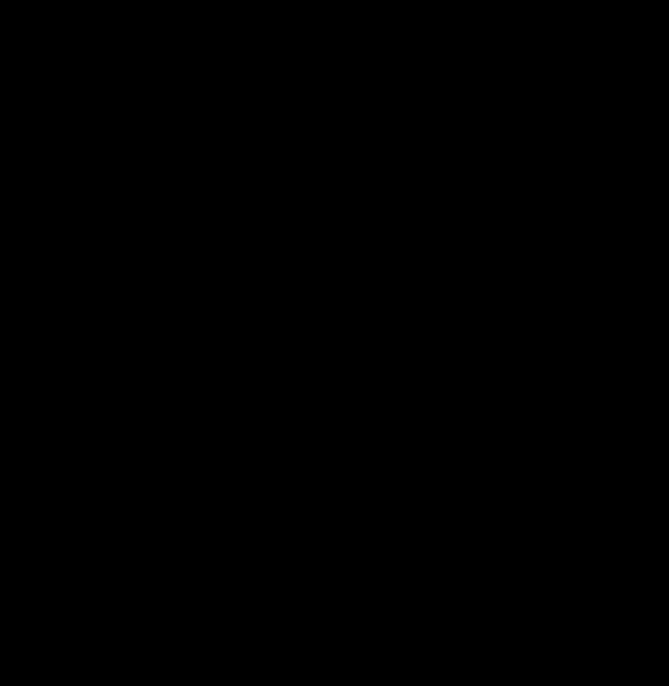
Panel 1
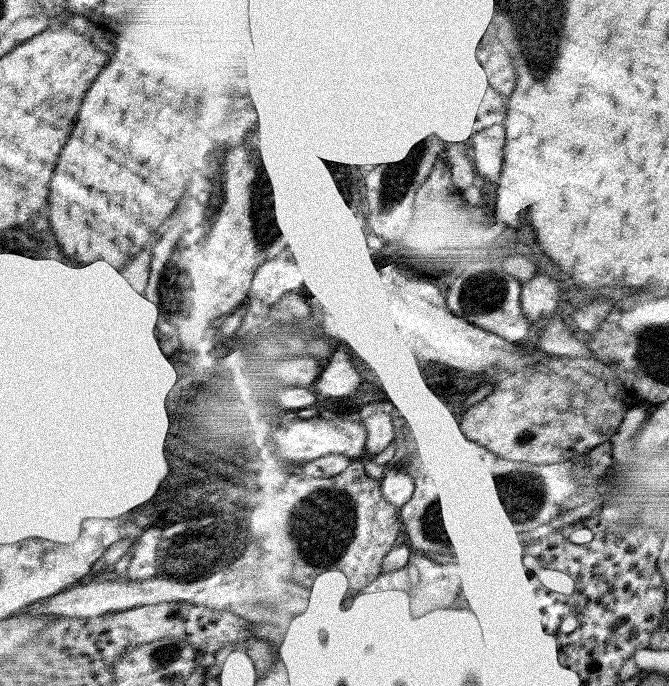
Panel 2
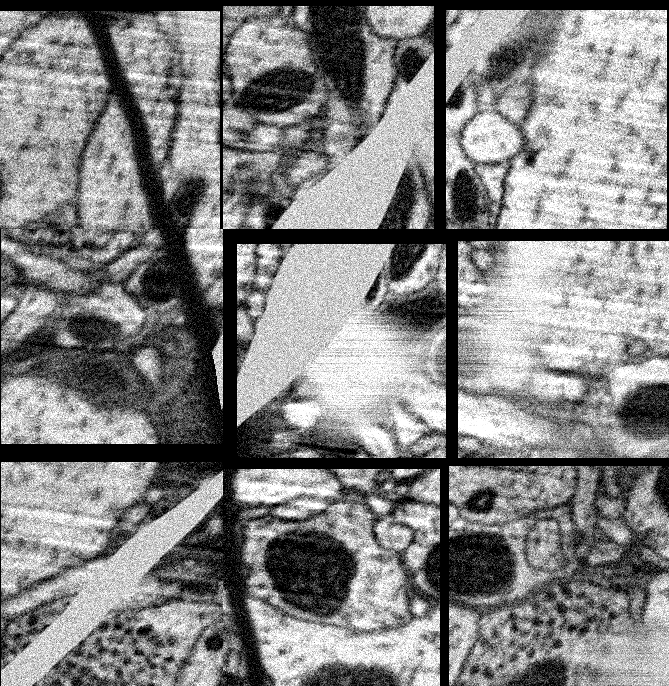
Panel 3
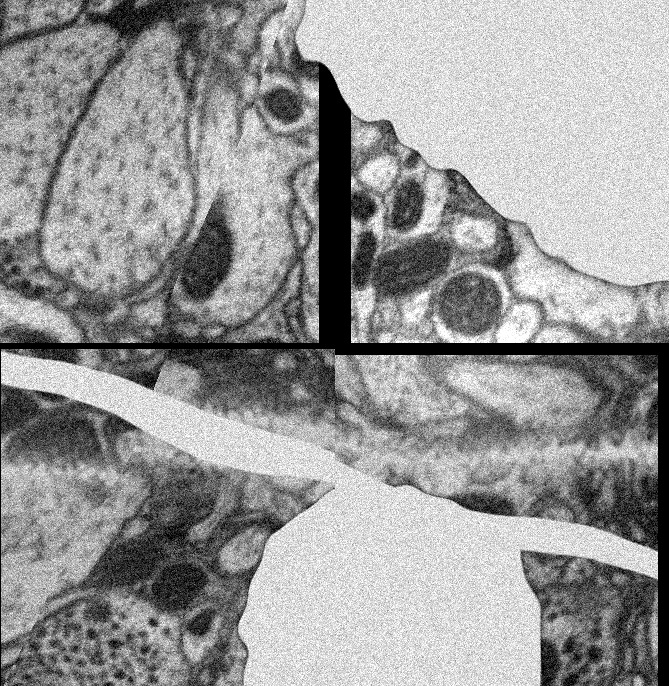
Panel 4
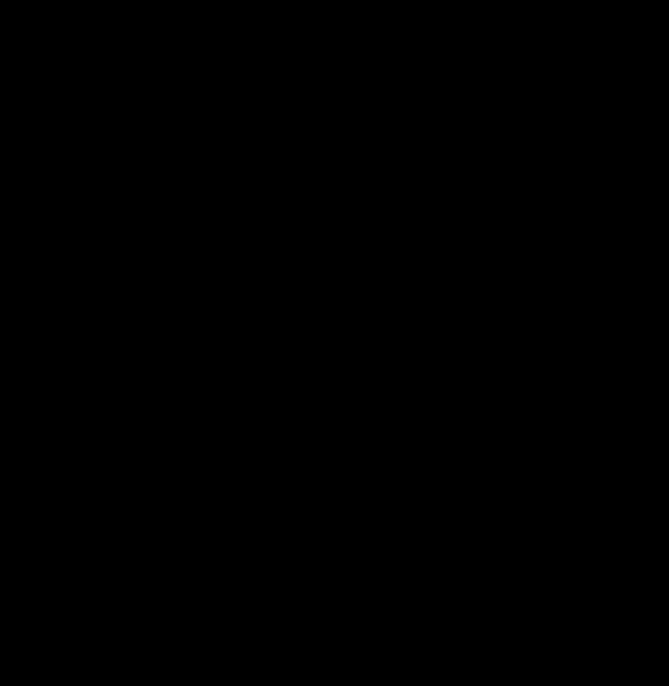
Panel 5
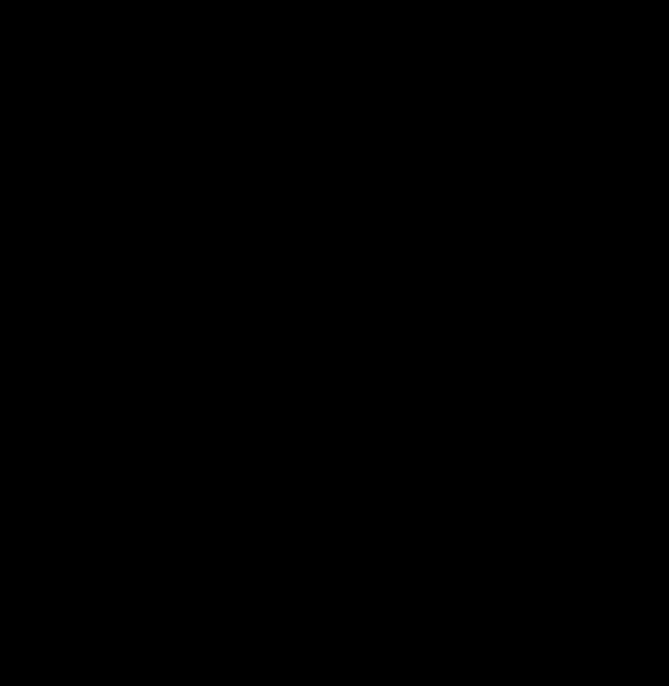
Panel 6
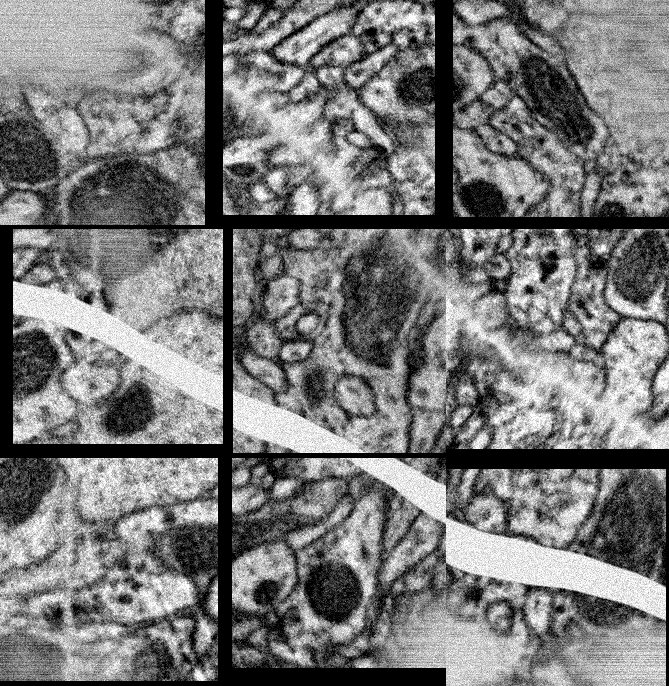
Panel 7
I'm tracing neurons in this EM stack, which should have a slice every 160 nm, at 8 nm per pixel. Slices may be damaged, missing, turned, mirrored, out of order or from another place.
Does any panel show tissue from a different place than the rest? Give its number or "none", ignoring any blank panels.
7

